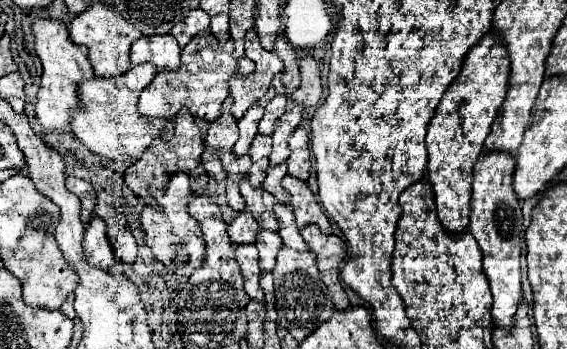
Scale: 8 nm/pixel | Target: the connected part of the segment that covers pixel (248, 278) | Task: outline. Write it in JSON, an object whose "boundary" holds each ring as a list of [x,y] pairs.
{"boundary":[[[246,243],[242,247],[234,247],[234,251],[236,251],[236,261],[240,265],[240,271],[244,275],[244,289],[248,297],[264,301],[264,291],[258,283],[262,273],[258,267],[258,249],[254,247],[254,243]]]}

